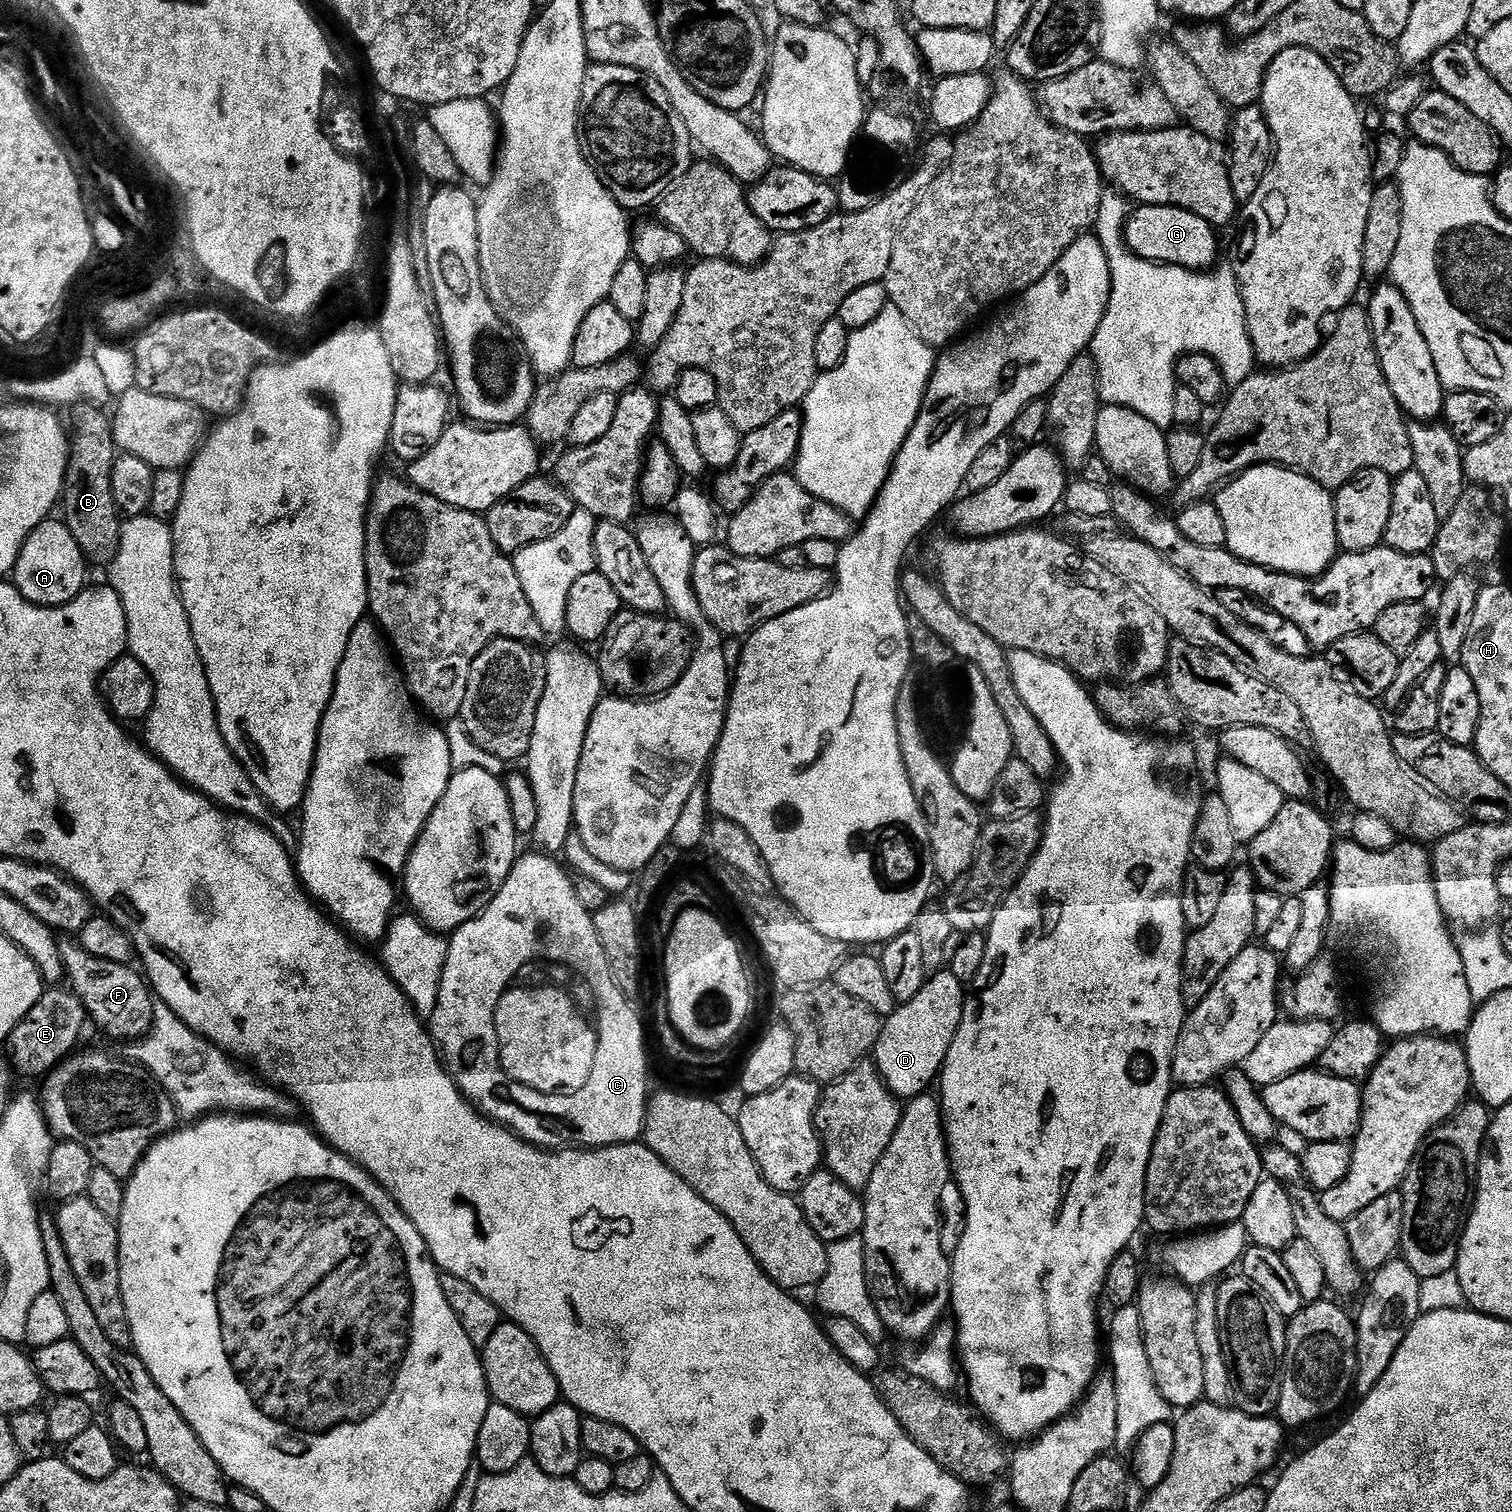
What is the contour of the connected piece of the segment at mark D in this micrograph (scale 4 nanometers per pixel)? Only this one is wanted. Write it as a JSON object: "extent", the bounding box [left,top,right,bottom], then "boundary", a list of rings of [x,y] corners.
{"extent":[874,970,966,1102],"boundary":[[[947,970],[929,976],[924,981],[922,990],[914,994],[914,998],[903,1001],[883,1021],[880,1037],[874,1049],[876,1056],[876,1068],[881,1080],[888,1086],[889,1092],[901,1101],[907,1102],[913,1096],[922,1096],[933,1087],[934,1081],[944,1070],[946,1054],[950,1054],[950,1046],[954,1042],[954,1034],[958,1034],[958,1026],[962,1026],[962,1014],[964,1013],[964,1002],[966,999],[966,988],[954,978],[954,974]]]}

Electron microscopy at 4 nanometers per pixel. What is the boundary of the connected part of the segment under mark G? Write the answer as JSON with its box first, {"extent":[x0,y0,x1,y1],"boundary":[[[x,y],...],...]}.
{"extent":[1124,204,1220,272],"boundary":[[[1146,204],[1137,207],[1124,226],[1124,240],[1135,256],[1155,264],[1173,264],[1176,268],[1188,268],[1191,272],[1208,270],[1215,265],[1212,263],[1220,252],[1216,236],[1217,229],[1206,222],[1206,218],[1198,218],[1198,214],[1190,214],[1190,210],[1174,206]]]}

